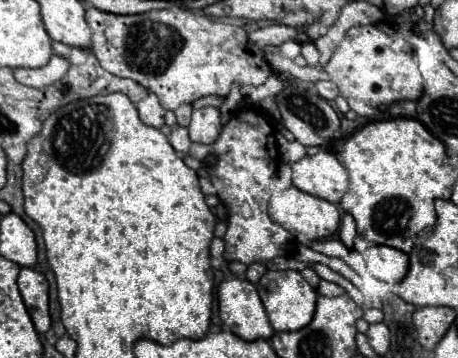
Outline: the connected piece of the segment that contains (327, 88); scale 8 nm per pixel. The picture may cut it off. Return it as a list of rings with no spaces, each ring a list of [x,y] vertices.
[[[318,81],[316,87],[318,87],[318,93],[320,93],[322,97],[330,99],[330,101],[338,97],[338,89],[336,89],[336,85],[334,85],[332,81]]]

